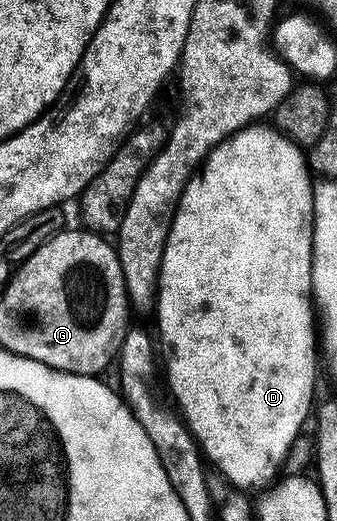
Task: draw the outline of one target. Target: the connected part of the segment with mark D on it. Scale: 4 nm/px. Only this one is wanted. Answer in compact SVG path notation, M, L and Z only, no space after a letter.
M253 123L247 129L240 129L233 135L228 137L222 143L218 143L208 152L208 158L204 161L202 168L194 176L188 180L187 187L184 188L184 194L180 197L180 201L176 204L176 214L172 220L172 226L168 232L168 238L164 244L164 254L162 255L162 263L160 264L160 280L158 282L158 292L156 294L156 303L154 312L156 312L156 321L160 324L160 337L164 340L164 345L168 348L168 385L172 388L172 397L176 400L175 408L178 410L179 416L182 418L189 432L195 437L199 451L207 460L212 460L214 464L220 468L219 476L227 481L229 485L241 490L260 489L263 485L271 486L272 480L276 477L276 472L280 469L280 464L288 457L288 452L292 449L292 444L300 437L300 432L304 429L304 424L309 424L310 414L314 409L314 400L312 396L316 393L316 359L318 363L318 330L317 320L314 316L312 289L311 289L311 259L312 259L312 226L314 221L314 203L312 202L312 190L314 184L313 174L308 168L306 153L301 146L295 141L291 141L285 137L279 129L269 127L267 129L264 123Z

